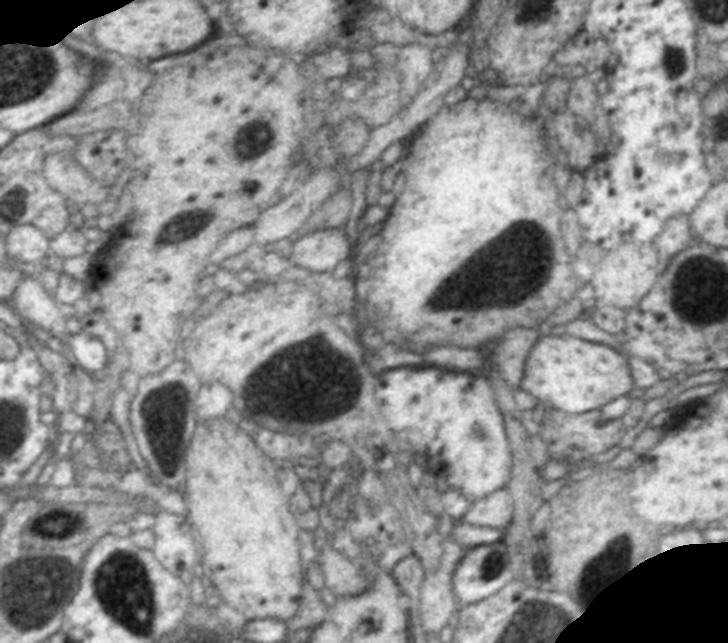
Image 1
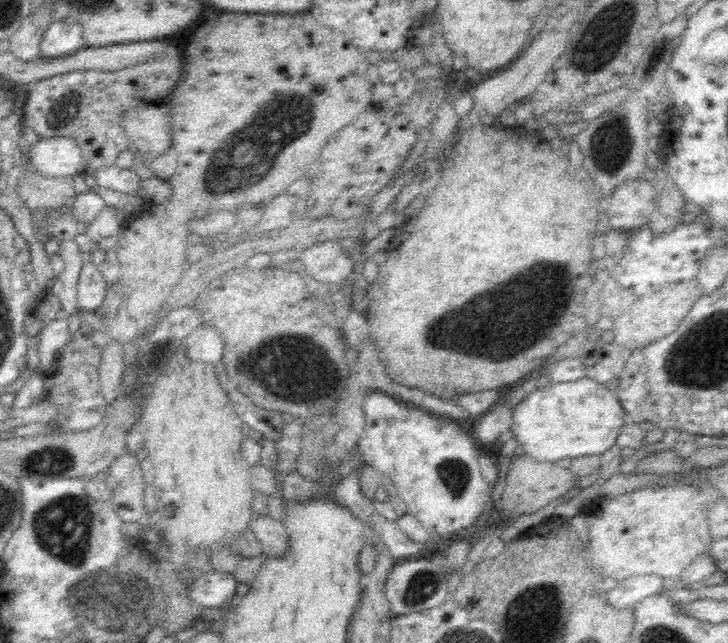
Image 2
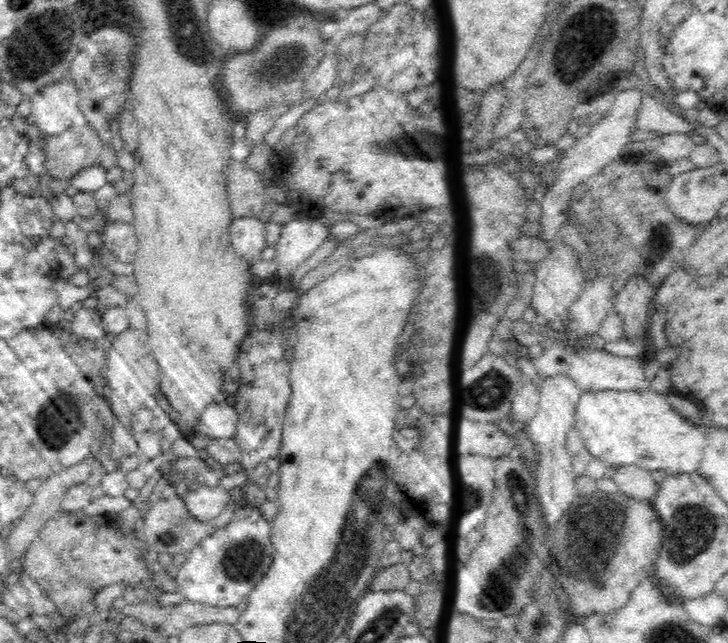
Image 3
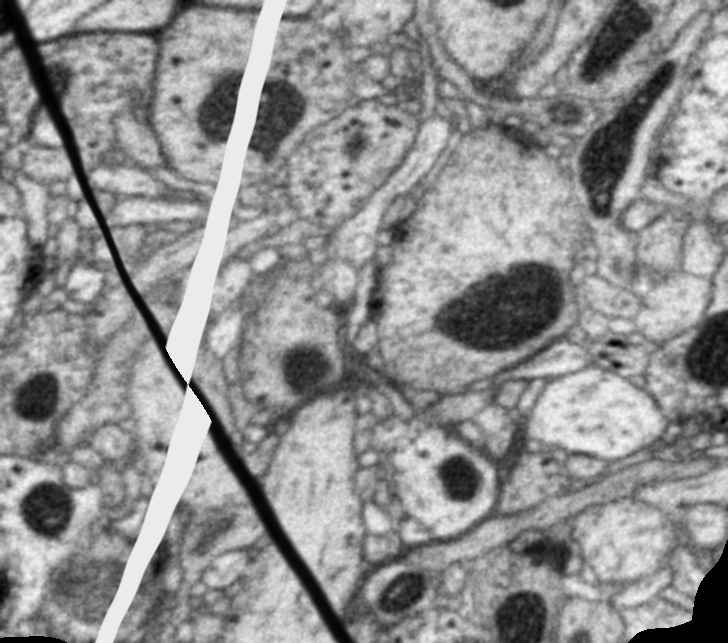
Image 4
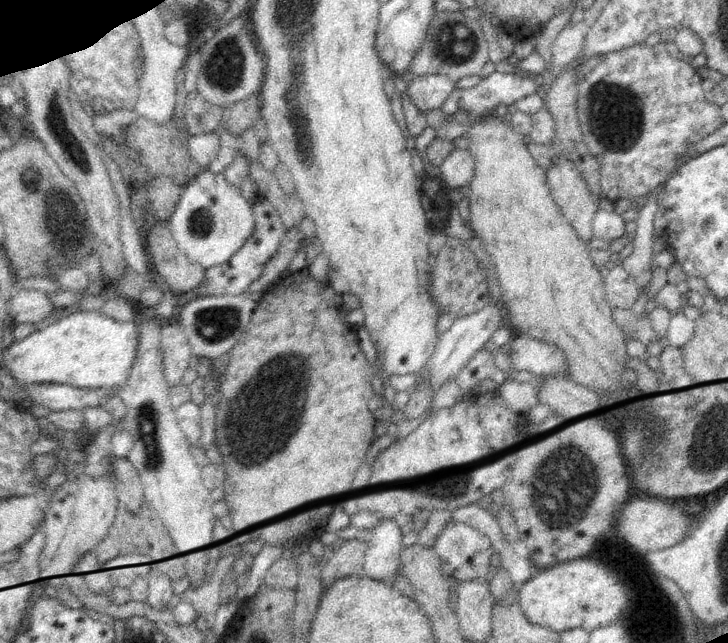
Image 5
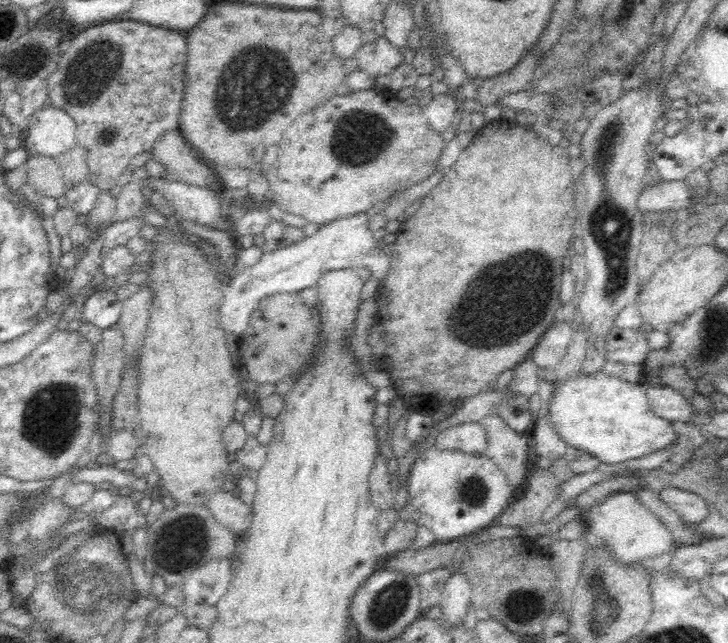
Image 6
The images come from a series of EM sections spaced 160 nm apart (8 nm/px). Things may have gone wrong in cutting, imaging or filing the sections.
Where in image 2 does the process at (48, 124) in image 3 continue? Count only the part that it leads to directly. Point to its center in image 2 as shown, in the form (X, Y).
(60, 158)

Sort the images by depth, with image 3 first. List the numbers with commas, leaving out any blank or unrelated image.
3, 5, 6, 4, 2, 1

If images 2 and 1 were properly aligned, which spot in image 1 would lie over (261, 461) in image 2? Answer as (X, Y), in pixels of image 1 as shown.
(295, 483)

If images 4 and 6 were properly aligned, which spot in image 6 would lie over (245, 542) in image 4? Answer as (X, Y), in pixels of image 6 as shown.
(221, 559)

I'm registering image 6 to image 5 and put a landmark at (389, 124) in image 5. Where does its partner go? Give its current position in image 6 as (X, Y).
(264, 496)

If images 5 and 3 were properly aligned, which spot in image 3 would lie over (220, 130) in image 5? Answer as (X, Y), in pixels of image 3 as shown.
(435, 564)

